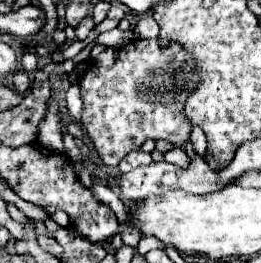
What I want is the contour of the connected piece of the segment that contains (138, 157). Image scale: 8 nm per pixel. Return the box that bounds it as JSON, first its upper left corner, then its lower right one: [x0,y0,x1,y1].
[119,149,151,173]

